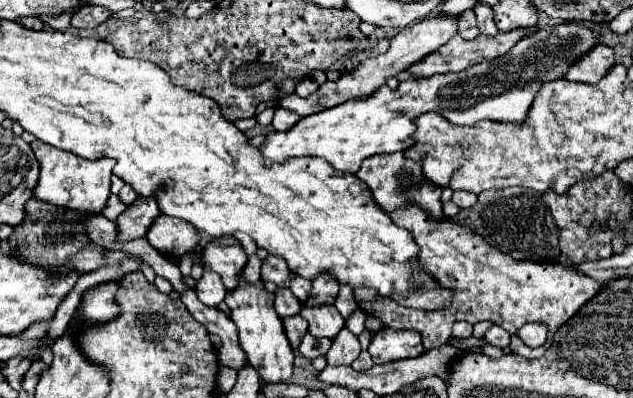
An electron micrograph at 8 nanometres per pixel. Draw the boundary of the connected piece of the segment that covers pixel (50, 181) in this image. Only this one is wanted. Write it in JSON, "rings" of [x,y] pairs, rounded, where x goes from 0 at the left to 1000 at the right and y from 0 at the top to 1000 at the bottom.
{"rings":[[[62,352],[49,357],[49,372],[62,402],[65,417],[65,442],[62,462],[52,472],[52,492],[62,503],[74,503],[77,513],[87,518],[103,518],[103,523],[118,523],[118,528],[144,528],[144,533],[160,533],[169,497],[172,497],[172,467],[175,467],[175,427],[182,417],[182,402],[175,397],[156,397],[156,402],[137,402],[125,397],[112,382],[100,382],[90,372],[81,372]]]}

